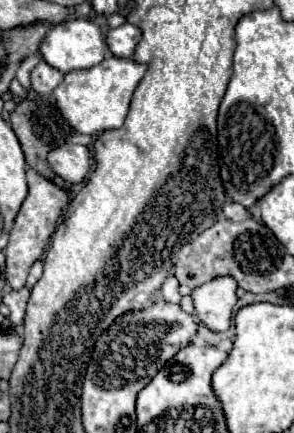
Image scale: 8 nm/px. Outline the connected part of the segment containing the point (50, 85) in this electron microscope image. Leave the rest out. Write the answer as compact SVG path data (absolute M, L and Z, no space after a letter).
M40 59L38 65L30 73L32 89L40 95L50 95L50 91L60 83L60 79L62 79L62 73L56 71L54 67L50 67L44 59Z

